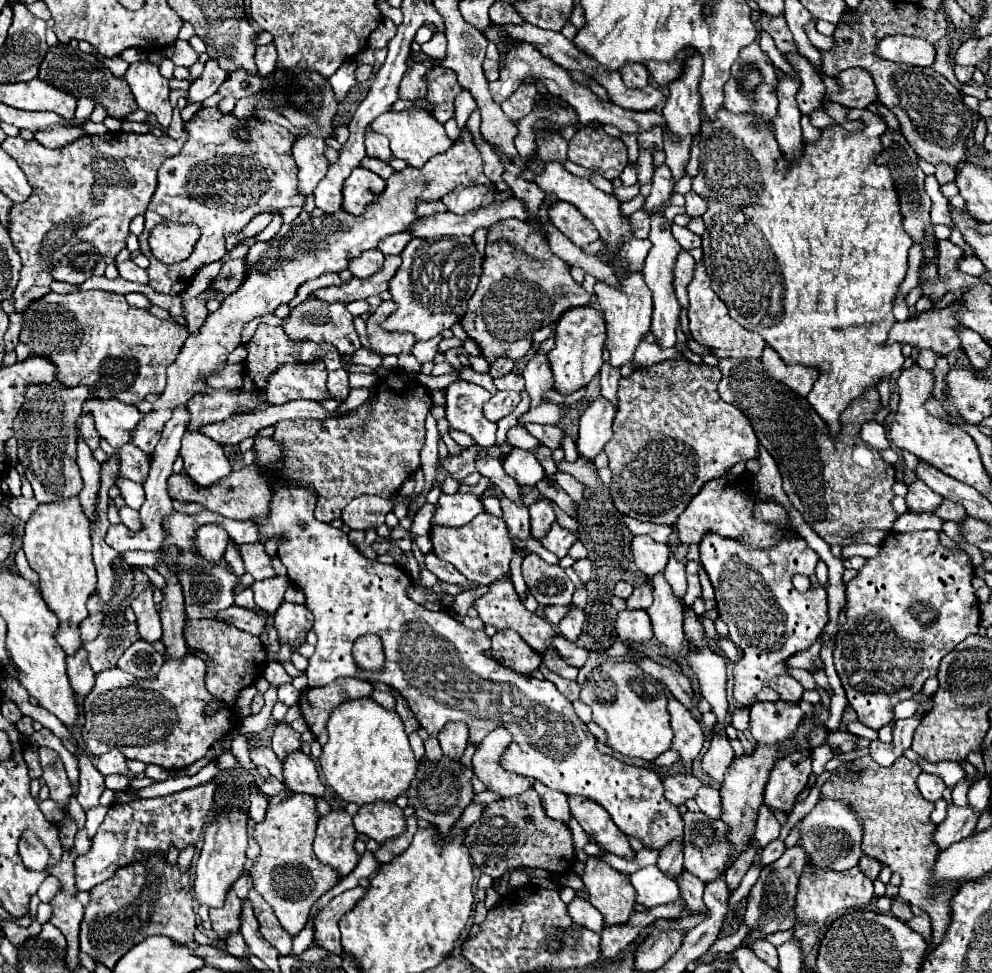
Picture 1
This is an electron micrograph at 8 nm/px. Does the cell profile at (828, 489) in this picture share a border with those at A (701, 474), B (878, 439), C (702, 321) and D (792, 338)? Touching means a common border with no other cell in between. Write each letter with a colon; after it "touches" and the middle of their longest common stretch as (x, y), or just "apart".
A: touches (736, 406)
B: touches (864, 440)
C: touches (740, 357)
D: touches (839, 413)

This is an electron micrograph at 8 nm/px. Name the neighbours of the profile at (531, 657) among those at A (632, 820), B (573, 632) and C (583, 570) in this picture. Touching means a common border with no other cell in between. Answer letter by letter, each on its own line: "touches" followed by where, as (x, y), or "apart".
A: touches (508, 666)
B: apart
C: apart

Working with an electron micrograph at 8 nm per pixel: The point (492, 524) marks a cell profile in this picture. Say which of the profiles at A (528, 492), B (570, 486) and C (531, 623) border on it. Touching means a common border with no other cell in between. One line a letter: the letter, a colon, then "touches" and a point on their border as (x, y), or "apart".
A: apart
B: apart
C: touches (496, 577)

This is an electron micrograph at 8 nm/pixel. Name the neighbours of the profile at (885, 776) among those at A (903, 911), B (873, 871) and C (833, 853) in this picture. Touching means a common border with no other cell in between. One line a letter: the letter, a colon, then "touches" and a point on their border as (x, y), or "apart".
A: touches (904, 900)
B: touches (872, 857)
C: touches (862, 823)

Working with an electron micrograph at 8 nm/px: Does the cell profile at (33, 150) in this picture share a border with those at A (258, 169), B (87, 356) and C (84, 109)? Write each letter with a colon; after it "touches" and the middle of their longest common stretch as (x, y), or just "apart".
A: touches (159, 167)
B: touches (35, 300)
C: apart

